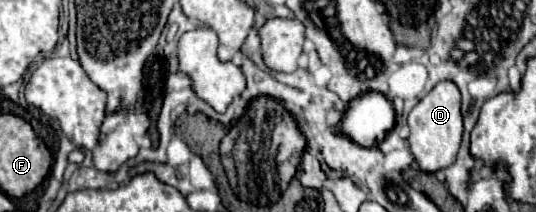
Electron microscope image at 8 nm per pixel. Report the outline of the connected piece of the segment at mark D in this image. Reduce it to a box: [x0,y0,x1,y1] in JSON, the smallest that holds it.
[407,80,463,172]

